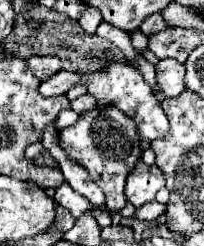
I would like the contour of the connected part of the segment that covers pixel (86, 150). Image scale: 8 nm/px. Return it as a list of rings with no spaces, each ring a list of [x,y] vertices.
[[[96,105],[94,109],[84,111],[74,125],[60,131],[60,145],[70,159],[82,165],[90,173],[92,181],[104,191],[108,209],[120,211],[126,205],[126,175],[134,169],[134,163],[138,163],[142,155],[142,139],[138,135],[138,127],[134,127],[134,121],[118,111],[118,107]]]

